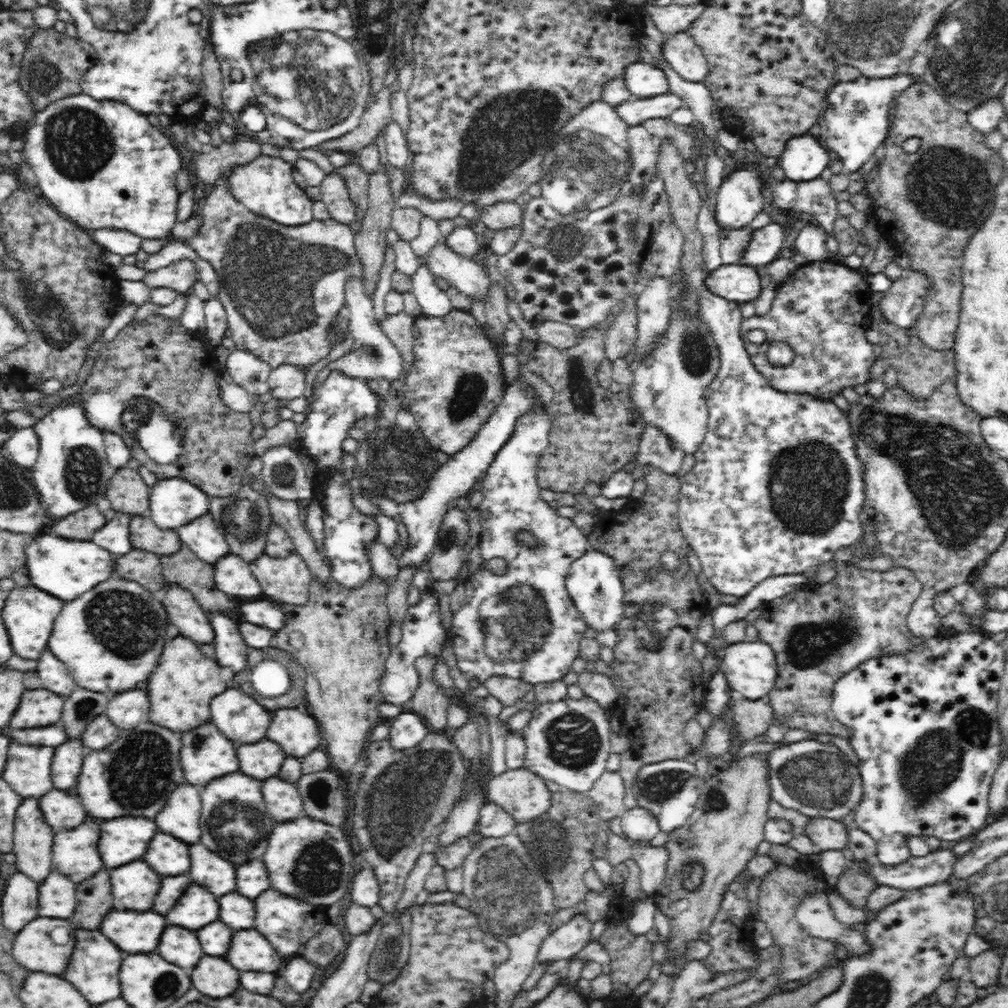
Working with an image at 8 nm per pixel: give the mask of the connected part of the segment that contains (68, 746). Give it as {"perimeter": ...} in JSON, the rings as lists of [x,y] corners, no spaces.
{"perimeter":[[[72,740],[55,748],[56,760],[52,760],[54,788],[60,788],[60,790],[74,788],[82,770],[84,746],[80,740]]]}

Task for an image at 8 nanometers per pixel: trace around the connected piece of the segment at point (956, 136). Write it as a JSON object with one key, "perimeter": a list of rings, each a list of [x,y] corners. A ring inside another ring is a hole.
{"perimeter":[[[930,83],[912,84],[900,93],[895,104],[894,119],[883,142],[885,160],[880,165],[878,177],[866,185],[873,202],[872,214],[882,236],[891,240],[898,252],[909,256],[910,270],[924,273],[932,281],[932,288],[923,298],[923,309],[913,326],[918,336],[934,350],[952,349],[959,316],[963,250],[972,232],[976,232],[988,218],[988,212],[992,212],[994,188],[1000,182],[1002,172],[1006,172],[1004,161],[999,153],[988,149],[985,135],[968,122],[967,112],[945,102]],[[912,137],[921,139],[922,145],[915,154],[906,154],[902,144]]]}

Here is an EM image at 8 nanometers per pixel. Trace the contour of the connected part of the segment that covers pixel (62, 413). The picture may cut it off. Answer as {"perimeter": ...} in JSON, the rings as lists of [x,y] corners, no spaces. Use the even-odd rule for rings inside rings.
{"perimeter":[[[60,404],[32,427],[38,435],[38,462],[32,465],[36,492],[46,504],[50,520],[78,512],[106,496],[106,488],[117,470],[108,464],[103,432],[88,423],[79,404]]]}

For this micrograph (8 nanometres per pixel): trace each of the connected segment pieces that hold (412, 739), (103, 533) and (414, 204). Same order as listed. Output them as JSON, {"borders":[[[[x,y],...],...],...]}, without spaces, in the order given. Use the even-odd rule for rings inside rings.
{"borders":[[[[405,709],[390,721],[390,732],[386,739],[392,748],[406,750],[418,746],[430,732],[421,716]]],[[[122,513],[118,518],[112,518],[104,528],[100,528],[94,534],[94,542],[100,544],[102,548],[108,548],[112,554],[126,554],[128,550],[132,550],[130,544],[130,532],[128,532],[128,524],[130,524],[132,516]]],[[[411,192],[402,194],[395,202],[395,209],[412,208],[418,210],[424,217],[440,221],[454,219],[460,215],[464,205],[458,199],[428,200]]]]}

